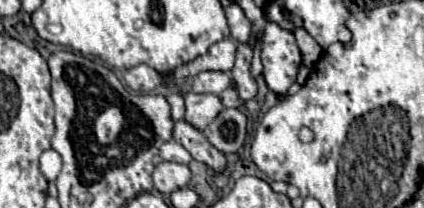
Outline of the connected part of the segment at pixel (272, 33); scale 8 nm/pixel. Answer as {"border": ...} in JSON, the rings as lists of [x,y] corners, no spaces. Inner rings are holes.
{"border":[[[266,23],[262,39],[262,65],[264,79],[270,91],[282,95],[296,81],[302,55],[298,43],[290,31],[284,31],[276,23]]]}

